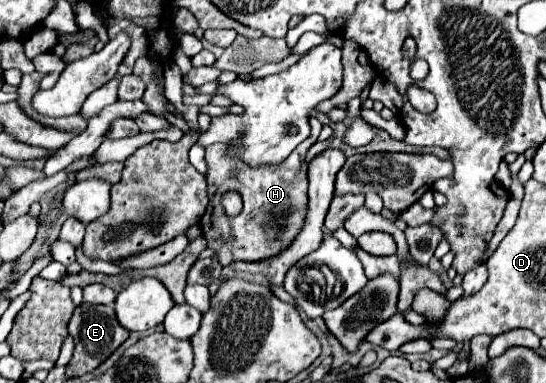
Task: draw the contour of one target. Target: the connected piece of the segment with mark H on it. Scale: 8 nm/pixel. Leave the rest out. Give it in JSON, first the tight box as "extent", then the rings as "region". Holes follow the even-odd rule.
{"extent":[199,118,323,266],"region":[[[317,118],[309,120],[311,124],[311,136],[307,140],[303,140],[303,144],[299,144],[299,148],[295,148],[295,152],[291,152],[291,156],[287,156],[287,160],[283,160],[283,164],[269,164],[267,168],[247,168],[247,164],[243,164],[243,160],[235,160],[235,156],[223,156],[223,144],[211,144],[205,148],[205,160],[209,164],[207,168],[207,184],[209,184],[209,206],[205,210],[205,214],[199,220],[199,228],[203,232],[203,236],[207,236],[209,248],[217,250],[217,258],[223,266],[235,262],[235,260],[263,260],[269,256],[279,254],[281,250],[285,250],[293,238],[299,234],[303,220],[305,220],[305,212],[307,212],[307,164],[305,164],[305,152],[317,142],[319,132],[323,128],[323,124]],[[225,192],[239,192],[243,198],[243,210],[231,218],[225,214],[225,208],[221,204],[221,196]]]}

